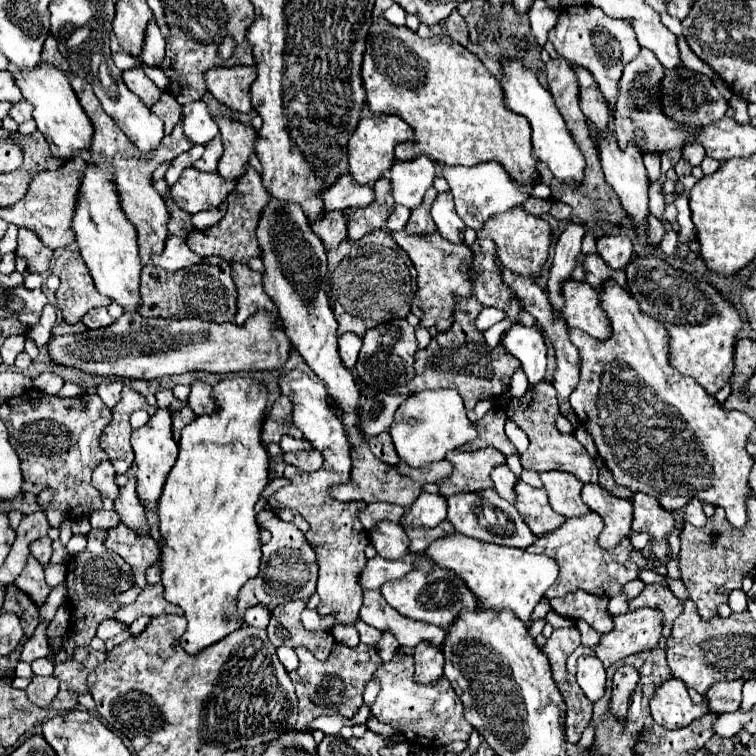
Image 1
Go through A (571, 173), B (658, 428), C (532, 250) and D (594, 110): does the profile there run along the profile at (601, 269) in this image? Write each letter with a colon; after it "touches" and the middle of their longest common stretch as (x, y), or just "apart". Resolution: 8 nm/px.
A: apart
B: touches (616, 283)
C: apart
D: apart

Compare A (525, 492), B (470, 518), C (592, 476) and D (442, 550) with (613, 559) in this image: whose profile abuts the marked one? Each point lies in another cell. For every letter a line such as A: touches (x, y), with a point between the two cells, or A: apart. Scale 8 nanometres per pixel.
A: touches (554, 530)
B: touches (532, 543)
C: apart
D: touches (552, 559)

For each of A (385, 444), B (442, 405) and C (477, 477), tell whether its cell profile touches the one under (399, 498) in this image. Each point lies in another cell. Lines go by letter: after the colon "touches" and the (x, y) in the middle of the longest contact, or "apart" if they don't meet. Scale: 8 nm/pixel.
A: touches (381, 459)
B: touches (420, 466)
C: touches (452, 470)

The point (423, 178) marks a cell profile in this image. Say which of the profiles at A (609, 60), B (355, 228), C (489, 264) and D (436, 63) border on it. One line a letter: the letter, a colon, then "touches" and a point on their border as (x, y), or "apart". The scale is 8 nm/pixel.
A: apart
B: touches (391, 190)
C: apart
D: touches (421, 155)

